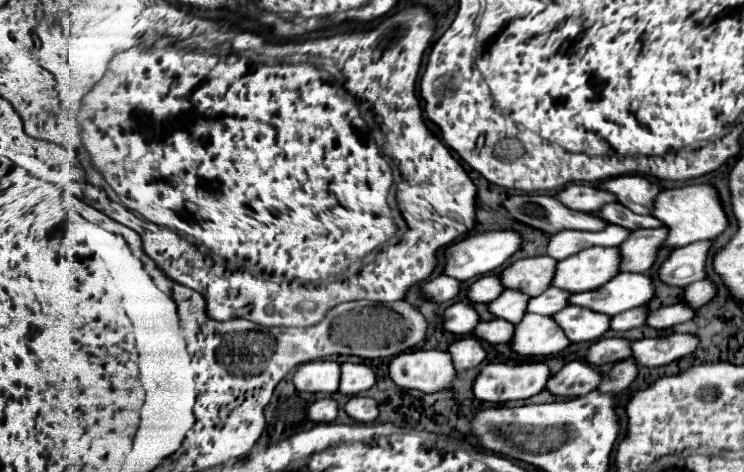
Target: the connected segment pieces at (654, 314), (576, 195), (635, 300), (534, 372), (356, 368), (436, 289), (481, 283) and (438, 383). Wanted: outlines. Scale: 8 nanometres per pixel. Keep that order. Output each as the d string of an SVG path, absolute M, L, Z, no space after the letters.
M676 302L672 306L664 306L664 308L658 308L658 310L652 310L650 316L648 316L648 326L656 328L656 330L666 330L666 328L672 328L676 324L682 324L682 322L688 322L696 316L696 310L690 306L690 304L682 304L682 302Z
M570 184L562 192L558 192L556 198L562 204L566 204L568 208L580 210L580 212L596 212L604 204L616 200L616 196L612 196L610 192L604 192L602 188L592 186L592 184Z
M620 272L608 284L592 292L572 294L570 304L616 316L620 312L648 304L654 298L654 294L656 294L656 286L650 274Z
M546 362L488 364L474 382L474 396L486 402L526 400L538 394L550 376Z
M346 362L346 364L342 364L342 378L340 378L338 390L348 396L354 396L354 394L360 394L360 392L372 388L374 382L376 382L376 374L370 366Z
M438 276L438 278L432 278L428 282L424 282L422 286L422 294L432 300L432 302L446 302L446 300L452 300L460 294L460 288L462 288L462 282L452 278L452 276Z
M488 274L488 276L482 276L480 280L476 280L470 286L468 300L470 302L486 302L486 304L490 304L504 290L506 288L500 284L500 276L498 274Z
M442 350L404 352L390 362L390 378L402 388L414 388L426 394L436 394L452 388L458 372L452 356Z

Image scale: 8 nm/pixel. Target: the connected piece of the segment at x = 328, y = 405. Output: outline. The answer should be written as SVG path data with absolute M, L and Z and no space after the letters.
M322 398L322 400L316 400L310 410L308 410L308 416L310 420L314 422L334 422L336 416L338 416L338 402L332 400L332 398Z

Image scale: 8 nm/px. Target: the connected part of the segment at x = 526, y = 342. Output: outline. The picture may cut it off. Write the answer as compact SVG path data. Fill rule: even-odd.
M528 314L512 338L512 350L522 356L550 356L568 348L572 342L564 336L564 330L552 320L552 316Z

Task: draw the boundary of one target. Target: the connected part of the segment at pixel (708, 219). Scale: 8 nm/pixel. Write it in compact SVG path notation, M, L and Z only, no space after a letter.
M690 184L682 188L672 188L672 190L662 190L654 202L654 212L658 220L664 222L668 228L668 238L664 246L686 246L698 240L714 240L728 228L728 216L724 212L722 200L718 190L712 184Z

